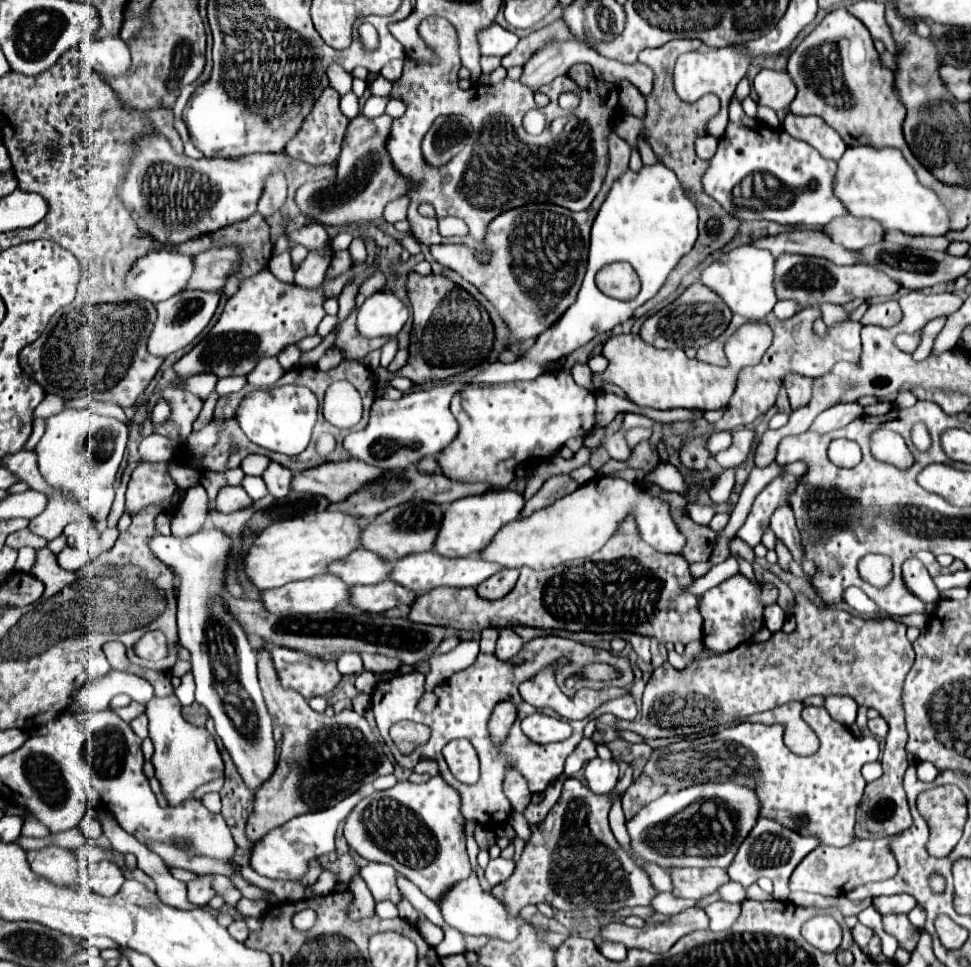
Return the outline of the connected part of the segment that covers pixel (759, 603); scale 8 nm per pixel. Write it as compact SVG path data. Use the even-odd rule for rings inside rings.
M736 573L712 587L702 595L702 619L704 619L704 645L714 653L726 653L738 647L744 641L750 641L752 635L764 625L764 607L776 603L778 589L772 583L750 581L742 573Z

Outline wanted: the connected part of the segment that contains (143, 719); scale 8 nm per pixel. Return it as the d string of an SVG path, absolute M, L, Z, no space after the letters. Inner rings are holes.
M142 713L142 715L138 715L132 723L130 723L130 727L134 729L134 733L138 735L138 737L146 737L148 735L148 717Z

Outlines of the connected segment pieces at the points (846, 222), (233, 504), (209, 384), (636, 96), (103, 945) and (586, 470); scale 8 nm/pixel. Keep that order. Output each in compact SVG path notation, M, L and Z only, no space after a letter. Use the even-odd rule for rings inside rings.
M846 215L846 217L838 217L838 221L832 221L830 225L824 225L822 233L830 233L830 239L834 243L856 251L882 241L884 229L872 219L858 219Z
M242 485L238 487L222 487L218 491L218 497L216 497L216 509L218 511L238 511L238 509L244 509L252 503L250 495L244 491Z
M204 373L204 375L194 375L194 377L190 377L188 383L186 383L186 387L188 387L192 393L198 393L202 399L206 399L206 397L214 391L216 383L218 383L218 377L214 377L212 373Z
M622 81L620 85L620 107L636 117L644 117L646 115L646 97L628 81Z
M102 936L93 937L88 940L82 940L82 949L87 949L91 946L95 946L99 948L100 950L119 948L119 945L116 942L114 942L111 939L107 939L106 937L102 937Z
M582 465L582 467L574 469L574 471L570 471L570 477L572 477L578 485L584 485L586 481L592 481L592 479L596 477L596 471L590 469L588 465Z

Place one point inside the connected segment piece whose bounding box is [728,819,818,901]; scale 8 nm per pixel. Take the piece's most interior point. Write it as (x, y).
(770, 850)

